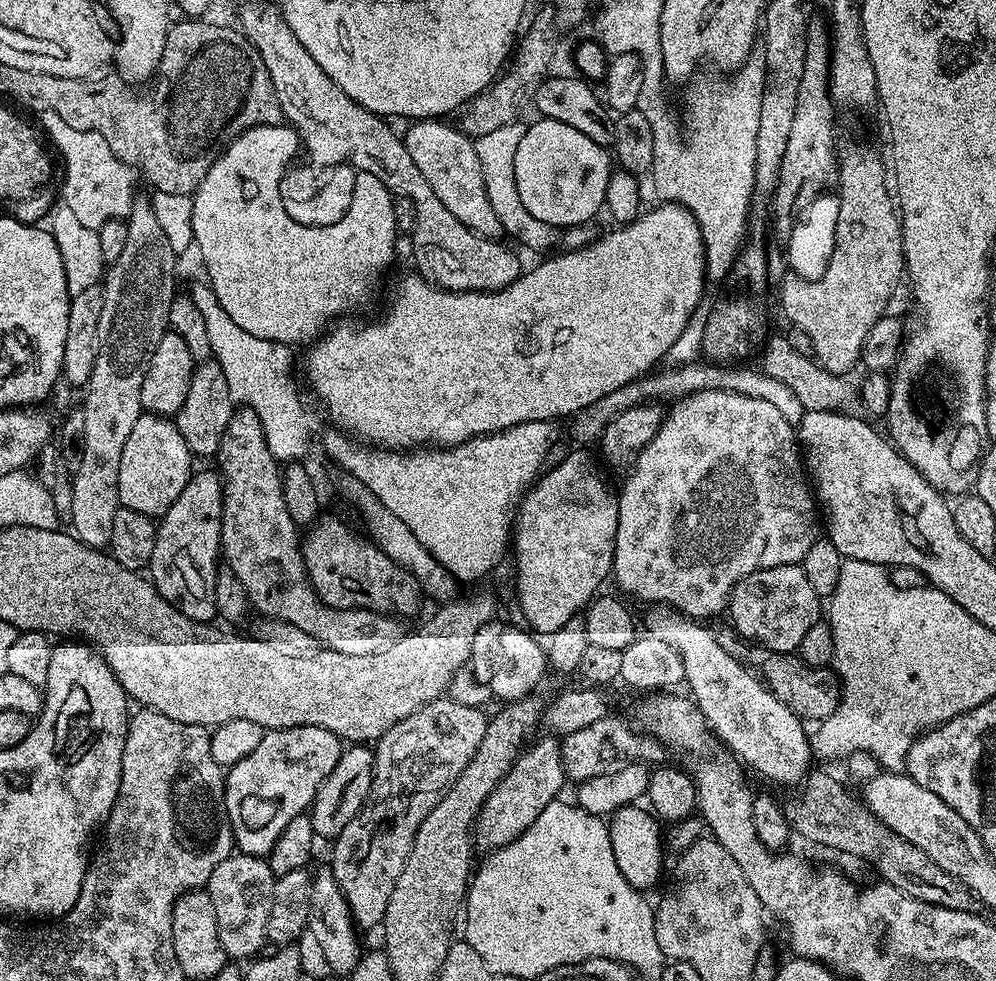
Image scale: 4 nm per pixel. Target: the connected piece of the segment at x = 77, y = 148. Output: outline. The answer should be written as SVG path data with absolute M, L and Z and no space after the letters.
M53 111L42 112L40 120L49 138L62 154L62 202L70 207L81 223L94 230L100 229L106 221L125 219L132 208L134 182L127 173L127 165L117 159L105 138L96 131L75 130Z

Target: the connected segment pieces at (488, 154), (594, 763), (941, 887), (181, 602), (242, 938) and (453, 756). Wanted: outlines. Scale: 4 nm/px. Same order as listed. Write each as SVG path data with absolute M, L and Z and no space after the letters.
M517 122L514 124L507 124L506 126L499 128L499 130L492 131L491 134L482 134L481 136L475 137L474 143L476 149L478 150L478 162L482 165L482 182L486 182L486 198L490 198L490 206L494 206L494 214L498 214L498 222L500 223L501 229L503 229L505 233L509 232L509 234L512 235L522 247L529 248L529 250L532 252L545 251L544 253L547 253L549 250L552 250L547 250L547 248L552 248L555 246L555 244L558 244L557 229L550 227L550 225L546 222L538 222L538 218L534 218L534 214L530 214L530 210L526 210L526 206L522 206L522 198L518 198L518 186L514 182L514 153L518 151L518 142L522 142L522 134L524 133L524 130L525 125L523 123Z
M615 714L598 718L598 722L593 722L583 730L574 730L569 736L560 740L560 757L564 775L572 782L598 778L598 774L615 772L616 769L631 764L656 766L663 761L660 760L663 756L666 756L663 744L658 743L653 736L639 727L631 728L626 721L619 720Z
M809 771L806 779L803 781L802 789L804 788L804 793L801 794L800 800L792 800L789 804L785 803L783 805L784 816L788 819L789 829L795 835L797 832L802 839L809 840L812 844L821 844L824 848L833 848L836 852L845 852L848 856L861 856L864 860L876 860L876 872L880 875L877 877L883 883L910 894L910 898L918 898L927 904L946 906L950 910L977 911L978 901L962 881L950 874L946 874L946 870L942 870L942 866L936 865L930 859L930 854L925 854L924 851L918 850L918 846L906 842L906 838L902 838L890 831L863 802L859 802L857 799L855 801L848 796L847 790L830 773L816 771Z
M193 471L186 482L186 490L182 490L182 494L174 498L174 506L170 506L170 510L166 510L163 516L159 517L150 565L150 579L159 590L160 597L170 602L182 614L186 614L186 618L201 622L211 621L216 616L210 573L217 563L215 560L221 555L220 515L224 513L224 485L221 477L215 471L212 472Z
M233 854L214 866L214 874L210 874L206 891L210 894L210 902L214 902L218 938L224 953L233 961L247 961L255 957L261 951L259 948L266 944L273 883L274 877L268 868L267 859L259 856Z
M441 698L414 710L408 718L402 718L386 734L382 734L374 744L372 758L372 785L368 797L350 822L346 822L346 830L338 834L332 848L332 865L330 871L352 912L352 919L361 929L383 925L386 914L386 902L390 890L394 890L394 882L398 882L398 874L402 874L402 866L410 854L410 846L414 842L414 834L418 826L434 810L434 806L444 797L448 788L462 774L464 767L474 758L478 746L482 746L482 738L486 738L486 726L489 717L484 708L462 706L451 698Z

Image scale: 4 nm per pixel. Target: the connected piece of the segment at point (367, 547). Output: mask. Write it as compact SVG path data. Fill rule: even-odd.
M321 515L307 529L308 536L306 532L302 540L304 566L319 600L323 604L329 604L331 608L365 608L375 612L386 612L389 616L397 618L414 615L420 608L421 581L401 564L394 562L381 548L376 547L371 539L365 538L363 535L360 537L358 533L351 532L338 517L323 516Z

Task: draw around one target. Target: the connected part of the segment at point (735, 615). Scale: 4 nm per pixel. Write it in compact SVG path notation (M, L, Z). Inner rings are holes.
M787 564L758 570L742 578L732 588L727 611L732 612L731 627L745 641L756 639L768 652L795 653L802 634L806 634L810 626L821 623L822 598L814 594L800 564Z

